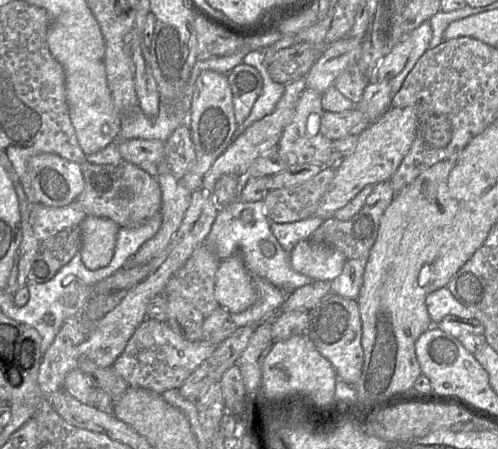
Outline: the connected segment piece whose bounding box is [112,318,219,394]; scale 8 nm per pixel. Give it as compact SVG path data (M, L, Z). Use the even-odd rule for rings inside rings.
M146 318L137 327L112 368L129 386L147 388L162 394L169 389L179 388L198 366L212 355L218 345L208 339L186 340L165 321Z

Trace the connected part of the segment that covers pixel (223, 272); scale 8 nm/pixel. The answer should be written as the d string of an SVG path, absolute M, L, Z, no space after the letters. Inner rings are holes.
M240 253L222 260L215 276L214 289L214 295L219 305L232 314L243 312L251 307L258 300L258 294L253 285L254 278L255 276L245 267Z

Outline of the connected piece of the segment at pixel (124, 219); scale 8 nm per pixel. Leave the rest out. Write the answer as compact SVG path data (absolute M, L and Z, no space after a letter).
M86 160L80 167L84 188L77 201L87 215L109 218L120 228L133 228L161 214L162 192L158 180L138 165L127 161L117 165L96 165Z

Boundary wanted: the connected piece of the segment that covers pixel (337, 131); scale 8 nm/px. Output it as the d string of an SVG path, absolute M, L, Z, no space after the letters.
M357 108L343 112L323 111L321 116L321 132L331 141L350 135L359 136L370 124Z

